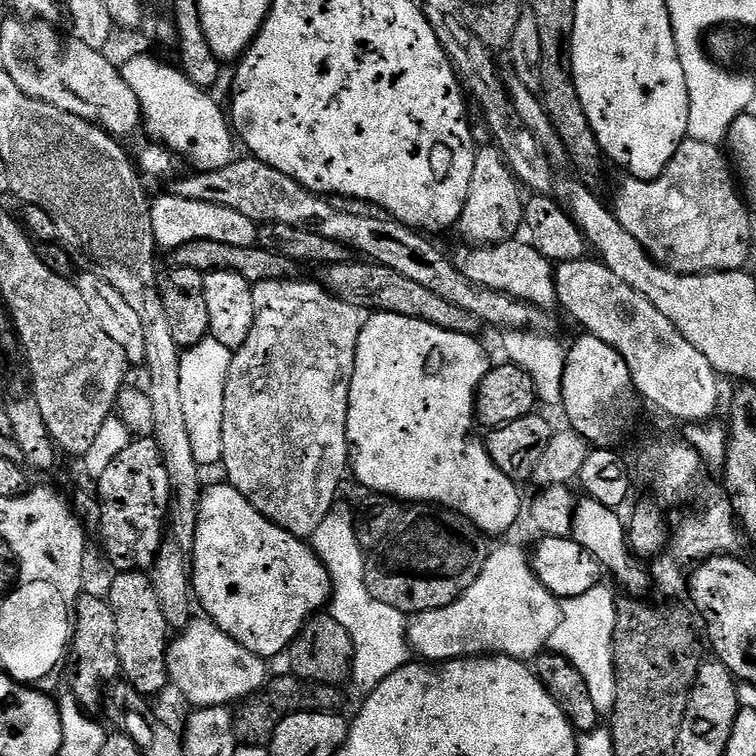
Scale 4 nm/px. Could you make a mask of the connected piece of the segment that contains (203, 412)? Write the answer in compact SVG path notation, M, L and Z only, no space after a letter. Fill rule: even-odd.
M210 334L198 346L183 349L181 360L181 392L183 413L189 430L191 449L200 466L219 465L222 461L222 410L226 398L226 378L233 349L222 346Z

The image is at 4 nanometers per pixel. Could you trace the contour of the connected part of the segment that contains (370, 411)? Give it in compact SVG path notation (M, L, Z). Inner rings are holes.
M372 312L363 321L358 346L356 347L356 361L354 362L354 374L350 382L350 398L348 399L348 442L350 445L350 472L356 475L356 480L372 494L390 496L401 502L415 502L420 506L439 506L454 512L472 521L481 532L491 534L493 537L508 532L516 524L520 516L520 492L517 481L506 478L488 453L488 445L483 439L476 437L478 433L478 421L476 414L476 387L487 374L490 361L484 353L484 348L479 344L476 336L466 334L454 334L450 330L442 330L438 326L430 326L421 320L406 318L402 314L393 312Z

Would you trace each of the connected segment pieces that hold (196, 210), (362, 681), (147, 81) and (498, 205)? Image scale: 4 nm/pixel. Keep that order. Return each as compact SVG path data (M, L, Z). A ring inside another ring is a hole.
M165 194L151 201L152 229L157 245L161 249L171 250L189 244L195 240L226 242L226 246L253 246L256 244L257 225L250 218L210 202L194 202L190 198L178 198Z
M343 502L337 503L332 511L326 514L326 518L322 519L318 530L314 530L310 537L310 547L324 563L332 579L330 615L342 622L342 626L346 626L346 634L350 634L354 642L351 683L356 683L361 688L361 693L370 693L386 678L390 678L390 674L409 663L409 621L405 613L394 606L378 602L378 598L374 598L374 594L370 594L366 586L366 552L356 537L353 509L351 512Z
M147 54L132 58L122 69L124 81L130 90L134 90L140 103L143 131L148 131L157 145L167 148L177 157L185 156L193 164L193 169L201 172L222 170L234 159L234 133L225 109L223 112L205 89L191 84L179 67L172 65L171 68L153 56Z
M495 146L481 147L474 158L474 178L470 182L470 194L466 194L466 202L458 225L458 231L469 240L465 241L472 246L491 246L511 241L520 228L526 203L525 197L523 195L520 197L520 192L522 193L522 185L508 167L508 163L504 161L500 149Z

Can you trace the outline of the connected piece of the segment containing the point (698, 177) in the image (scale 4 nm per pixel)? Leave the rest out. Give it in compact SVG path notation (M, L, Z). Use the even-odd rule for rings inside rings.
M686 138L661 176L653 180L624 178L616 188L616 197L612 202L610 200L610 208L617 222L634 236L661 268L667 268L669 272L693 276L699 272L734 272L747 265L744 263L752 248L754 216L738 191L729 157L720 151L715 144Z

